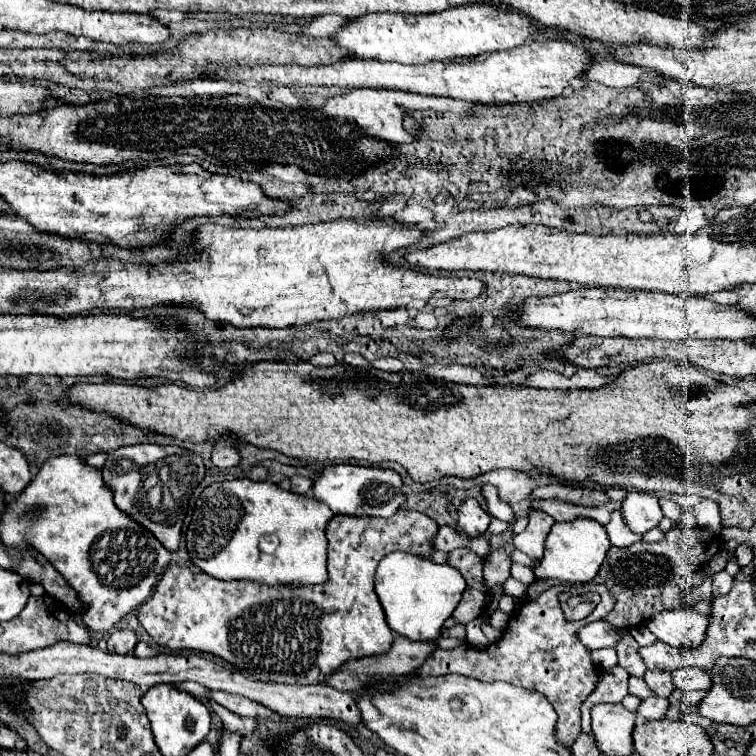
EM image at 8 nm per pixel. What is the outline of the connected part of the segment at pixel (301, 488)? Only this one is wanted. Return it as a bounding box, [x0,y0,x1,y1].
[290,475,312,495]

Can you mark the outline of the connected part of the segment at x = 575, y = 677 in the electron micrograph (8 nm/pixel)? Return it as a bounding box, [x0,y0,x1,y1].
[398,585,616,747]

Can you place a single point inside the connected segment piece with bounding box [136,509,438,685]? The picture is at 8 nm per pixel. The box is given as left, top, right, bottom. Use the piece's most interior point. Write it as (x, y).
(298, 636)

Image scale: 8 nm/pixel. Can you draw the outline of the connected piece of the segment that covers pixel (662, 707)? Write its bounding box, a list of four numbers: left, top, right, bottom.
[636,697,670,721]

